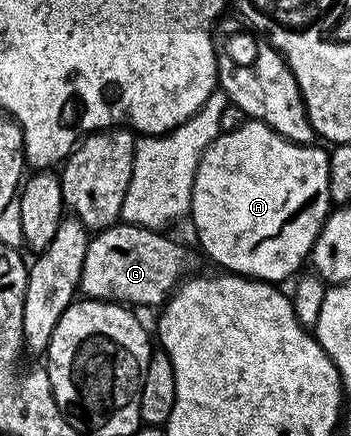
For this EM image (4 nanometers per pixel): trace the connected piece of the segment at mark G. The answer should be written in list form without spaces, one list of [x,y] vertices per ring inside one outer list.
[[[124,221],[98,231],[87,245],[87,257],[83,261],[80,294],[86,299],[103,299],[137,307],[160,308],[177,290],[185,271],[185,251],[173,239],[168,239],[160,230],[138,227]]]

